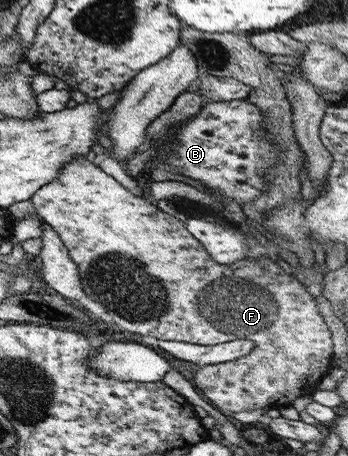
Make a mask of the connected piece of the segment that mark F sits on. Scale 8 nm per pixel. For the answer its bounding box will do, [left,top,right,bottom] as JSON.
[29,157,331,418]

